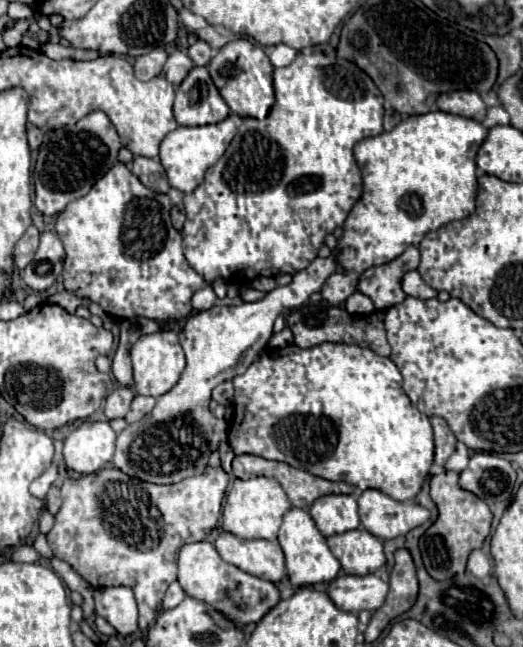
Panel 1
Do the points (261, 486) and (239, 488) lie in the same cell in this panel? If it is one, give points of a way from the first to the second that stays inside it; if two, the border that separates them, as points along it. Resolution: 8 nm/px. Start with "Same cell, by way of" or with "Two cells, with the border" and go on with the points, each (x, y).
Same cell, by way of (250, 487)

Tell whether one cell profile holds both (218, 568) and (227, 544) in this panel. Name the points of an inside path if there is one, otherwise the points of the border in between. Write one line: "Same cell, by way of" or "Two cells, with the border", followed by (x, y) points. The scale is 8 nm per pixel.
Two cells, with the border (212, 540), (220, 557), (226, 563), (235, 565), (238, 569), (250, 573), (250, 575), (255, 575), (260, 577), (260, 579), (265, 579), (279, 585)

